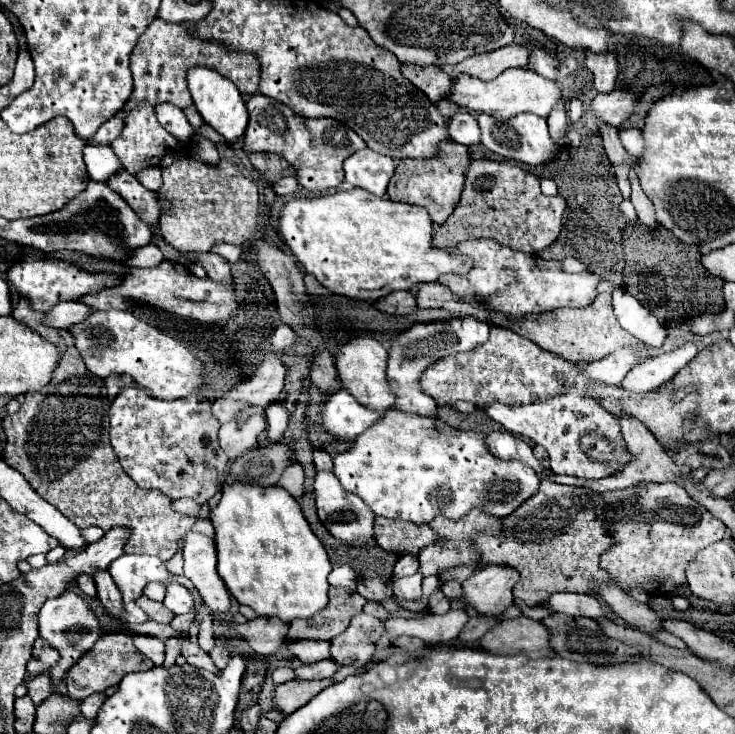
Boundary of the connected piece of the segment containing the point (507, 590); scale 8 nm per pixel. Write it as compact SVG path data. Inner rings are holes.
M488 565L462 583L464 601L480 615L502 615L512 603L518 573L504 565Z

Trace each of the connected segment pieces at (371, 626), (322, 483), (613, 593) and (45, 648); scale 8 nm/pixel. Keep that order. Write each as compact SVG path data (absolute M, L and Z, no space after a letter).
M358 613L350 621L348 629L334 637L332 643L332 659L340 665L364 667L374 655L374 643L382 635L384 625L380 619Z
M316 473L316 481L314 481L314 495L316 495L316 511L320 521L324 523L324 527L340 541L344 541L346 545L352 547L360 547L366 545L374 539L374 513L370 511L370 507L354 493L348 493L340 481L336 479L334 473Z
M602 585L602 587L596 587L596 591L612 607L612 611L620 619L624 619L630 627L634 627L638 631L644 631L648 635L656 635L658 631L664 631L664 627L662 627L664 619L656 611L652 611L650 605L638 603L632 595L628 595L620 587Z
M38 639L32 649L32 659L28 661L28 675L36 677L40 673L50 671L58 663L58 659L60 659L58 651L54 647L50 647L46 641Z

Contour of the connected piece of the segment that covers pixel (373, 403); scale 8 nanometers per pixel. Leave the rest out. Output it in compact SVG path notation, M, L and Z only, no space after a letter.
M358 337L336 351L336 369L344 389L348 389L358 403L372 411L388 411L394 407L394 393L390 391L390 381L386 379L386 367L388 351L382 347L380 341L372 337Z

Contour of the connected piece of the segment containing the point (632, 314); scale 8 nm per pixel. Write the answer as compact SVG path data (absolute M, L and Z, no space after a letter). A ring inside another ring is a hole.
M620 291L620 301L626 301L626 307L622 307L616 315L620 325L628 333L646 341L648 345L662 347L664 337L666 337L666 329L658 323L658 319L654 319L654 315L650 315L632 295L628 295L624 291Z

